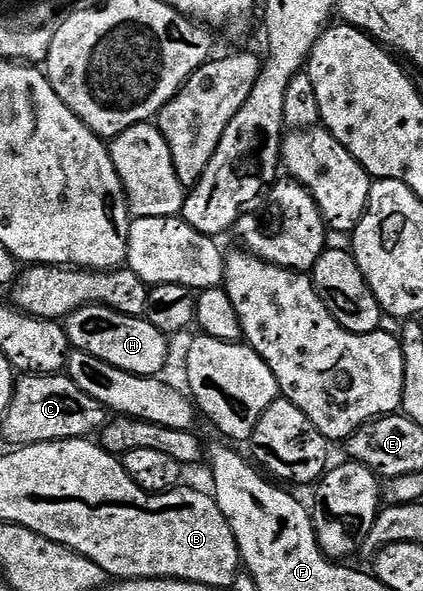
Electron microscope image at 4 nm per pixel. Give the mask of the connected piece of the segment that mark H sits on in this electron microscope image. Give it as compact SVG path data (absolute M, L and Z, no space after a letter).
M94 304L91 307L81 307L66 317L63 327L70 345L76 351L103 358L103 362L111 362L111 366L119 366L119 370L154 378L160 377L164 370L169 341L166 333L159 331L148 318L119 314L102 304Z

